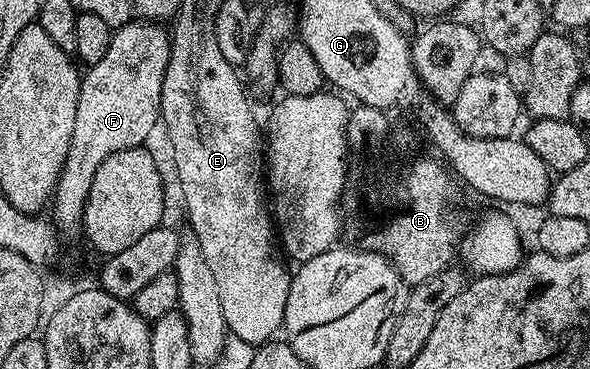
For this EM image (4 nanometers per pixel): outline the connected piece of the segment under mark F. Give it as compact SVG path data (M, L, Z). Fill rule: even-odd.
M132 21L129 25L121 25L112 34L112 42L110 43L110 51L106 51L106 56L98 63L94 63L87 70L88 74L83 74L80 82L80 93L76 97L78 103L78 111L74 114L74 135L70 139L70 151L66 155L66 163L60 172L60 181L56 184L56 192L54 194L54 206L56 205L56 217L54 221L61 230L72 229L81 224L84 220L84 208L86 207L86 199L90 195L90 183L94 183L94 175L98 171L98 167L102 167L102 163L106 163L106 159L110 159L110 155L114 155L118 151L126 151L127 149L138 149L143 146L146 135L149 130L153 129L154 123L161 120L160 104L162 103L162 85L166 75L166 67L170 63L170 53L172 51L172 38L169 30L163 24L153 23L150 21Z

